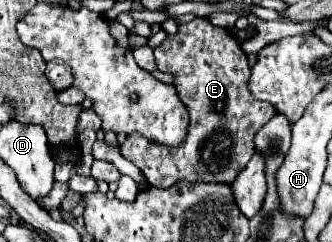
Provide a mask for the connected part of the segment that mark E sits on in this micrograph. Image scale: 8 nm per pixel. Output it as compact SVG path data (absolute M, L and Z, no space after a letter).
M195 17L191 23L179 25L179 31L175 35L167 35L167 39L155 47L155 61L157 69L165 73L175 75L175 87L179 91L181 101L187 105L191 123L189 123L189 135L183 145L169 149L165 145L157 145L147 141L145 137L133 133L127 135L127 141L121 143L121 155L135 163L147 177L147 181L153 187L167 189L175 185L177 181L205 181L205 183L233 183L235 177L245 169L251 155L255 153L255 133L277 113L271 103L257 101L251 97L247 89L249 79L249 63L247 55L243 53L237 39L229 33L229 29L213 25L209 17Z

